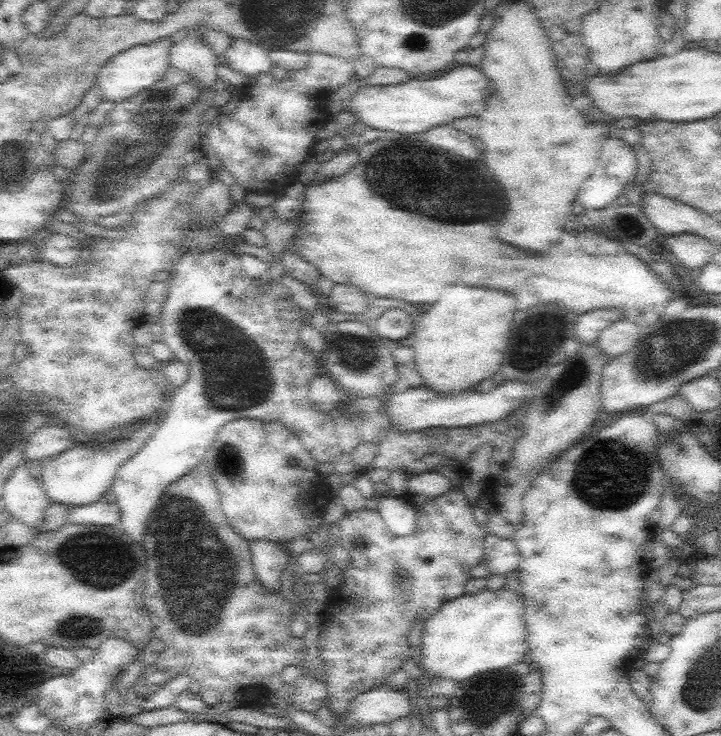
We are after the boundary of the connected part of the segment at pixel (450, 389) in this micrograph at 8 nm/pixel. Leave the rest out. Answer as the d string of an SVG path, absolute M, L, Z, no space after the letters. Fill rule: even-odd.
M461 284L445 288L443 296L431 306L431 310L421 314L407 340L413 350L423 388L441 396L459 396L477 390L483 380L493 378L503 362L501 356L507 348L513 312L513 298L507 292Z

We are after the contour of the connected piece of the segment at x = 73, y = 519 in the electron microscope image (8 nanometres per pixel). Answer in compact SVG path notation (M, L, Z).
M95 502L89 506L71 506L65 524L69 526L117 526L119 508L115 502Z

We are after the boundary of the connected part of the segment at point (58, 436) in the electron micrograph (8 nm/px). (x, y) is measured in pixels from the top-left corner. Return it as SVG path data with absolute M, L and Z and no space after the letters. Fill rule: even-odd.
M45 424L43 428L39 428L31 436L27 436L23 456L25 456L25 462L51 460L51 458L59 456L61 452L65 452L67 448L71 448L73 444L77 444L77 440L75 440L73 432L69 432L69 428Z

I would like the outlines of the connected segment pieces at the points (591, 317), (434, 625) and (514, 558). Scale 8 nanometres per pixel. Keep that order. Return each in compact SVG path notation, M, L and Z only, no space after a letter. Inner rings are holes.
M599 310L599 312L587 312L587 314L581 314L575 322L575 328L573 328L573 334L575 338L579 340L579 344L585 344L585 346L593 346L597 336L601 334L603 328L611 326L613 322L621 320L623 318L623 312L617 312L617 310Z
M507 586L489 592L481 590L477 594L459 596L443 604L433 616L423 620L423 634L419 646L417 668L423 676L423 682L435 688L435 682L449 680L453 684L463 682L485 670L499 670L525 662L527 642L525 642L525 618L523 618L523 600L519 594Z
M487 534L483 540L483 566L489 570L491 576L507 576L519 568L521 554L515 540L497 538L495 534Z

